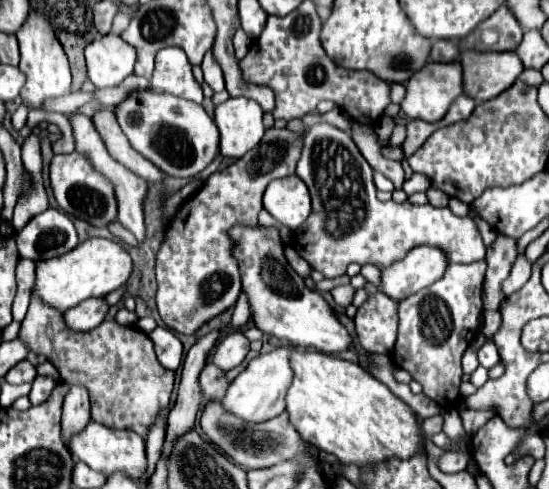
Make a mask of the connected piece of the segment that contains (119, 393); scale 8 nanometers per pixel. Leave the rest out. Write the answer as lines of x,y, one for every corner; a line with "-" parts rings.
31,294
19,336
25,338
31,352
43,354
59,370
63,382
87,388
91,418
111,430
133,430
145,438
157,422
159,412
169,406
175,372
159,364
151,338
135,326
119,326
115,320
105,320
93,330
77,332
67,328
63,312

